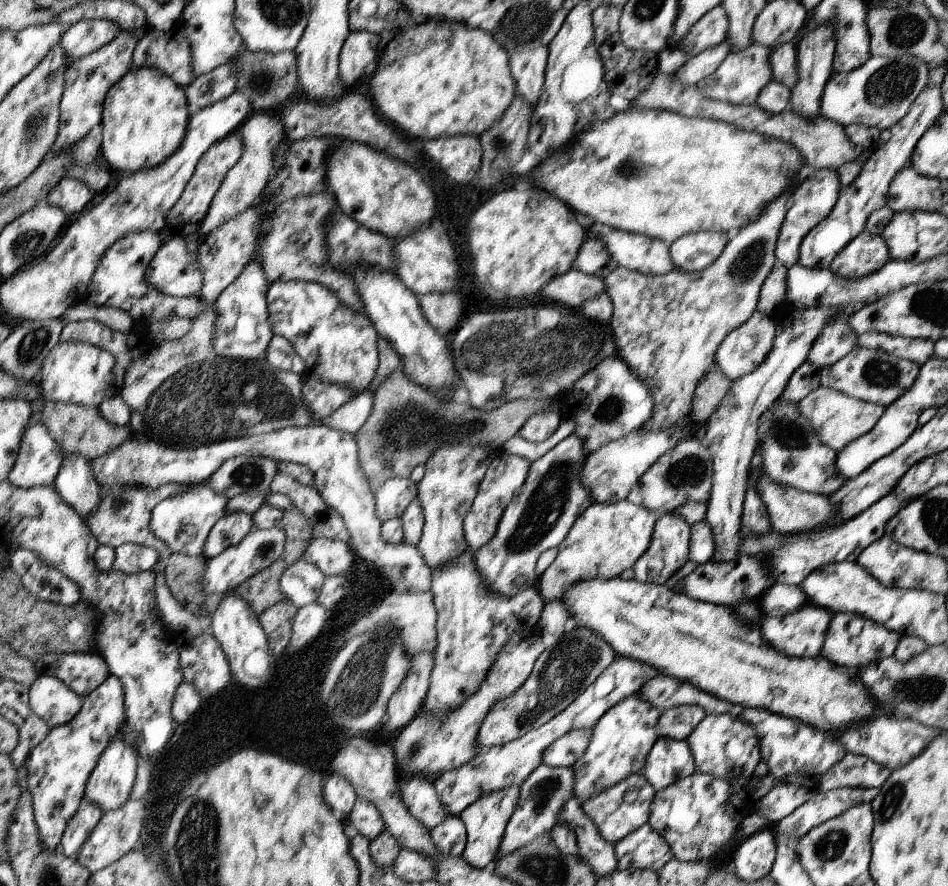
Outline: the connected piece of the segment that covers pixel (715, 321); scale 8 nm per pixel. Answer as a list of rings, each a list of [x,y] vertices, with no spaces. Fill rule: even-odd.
[[[780,196],[754,222],[732,234],[722,254],[704,270],[690,273],[674,268],[668,274],[645,275],[618,266],[604,278],[613,304],[609,325],[618,356],[652,393],[654,410],[652,416],[644,421],[642,431],[682,427],[684,421],[691,419],[692,397],[703,376],[716,366],[715,356],[720,343],[757,311],[761,286],[777,262],[775,246],[787,213],[786,200],[788,196]]]

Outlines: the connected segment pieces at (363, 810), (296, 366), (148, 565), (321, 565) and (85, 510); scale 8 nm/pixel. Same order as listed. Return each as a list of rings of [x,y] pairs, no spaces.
[[[364,798],[356,799],[352,812],[347,819],[352,830],[365,836],[369,841],[374,840],[385,829],[381,812],[374,803],[368,802]]]
[[[273,335],[266,351],[266,360],[282,373],[303,376],[305,362],[286,336]]]
[[[134,543],[115,547],[115,562],[112,569],[124,574],[138,574],[154,567],[160,560],[157,550]]]
[[[316,537],[316,540],[311,542],[307,552],[304,554],[304,559],[314,563],[326,577],[342,575],[342,572],[348,570],[350,564],[352,564],[352,558],[348,556],[348,546],[344,544],[344,541],[338,539],[327,539],[324,537]]]
[[[65,454],[63,466],[54,482],[63,502],[67,502],[84,522],[101,506],[101,488],[91,462],[78,455]]]

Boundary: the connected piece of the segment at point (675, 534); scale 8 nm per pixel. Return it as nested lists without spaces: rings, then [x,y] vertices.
[[[672,512],[661,517],[657,516],[654,528],[648,550],[641,555],[633,566],[636,575],[635,579],[643,583],[672,586],[674,574],[690,561],[691,526],[683,518]]]

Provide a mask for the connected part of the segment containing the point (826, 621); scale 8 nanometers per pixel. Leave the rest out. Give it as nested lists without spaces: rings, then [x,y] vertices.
[[[809,602],[792,611],[792,614],[766,618],[762,624],[762,634],[776,650],[784,650],[788,656],[818,656],[833,616],[828,609]]]

